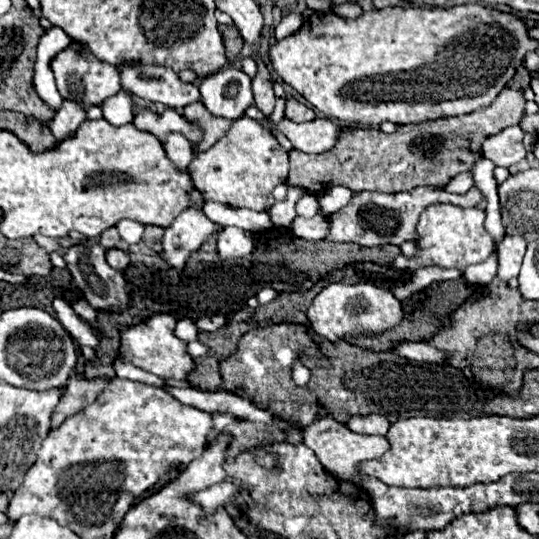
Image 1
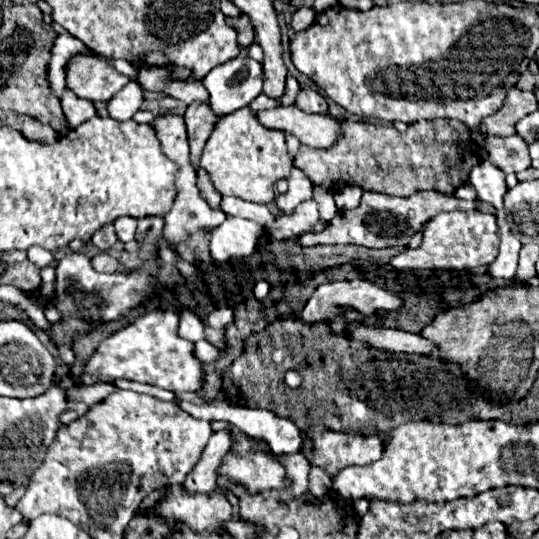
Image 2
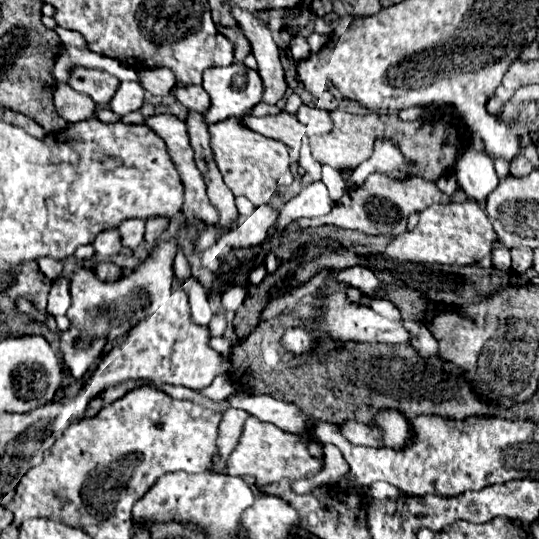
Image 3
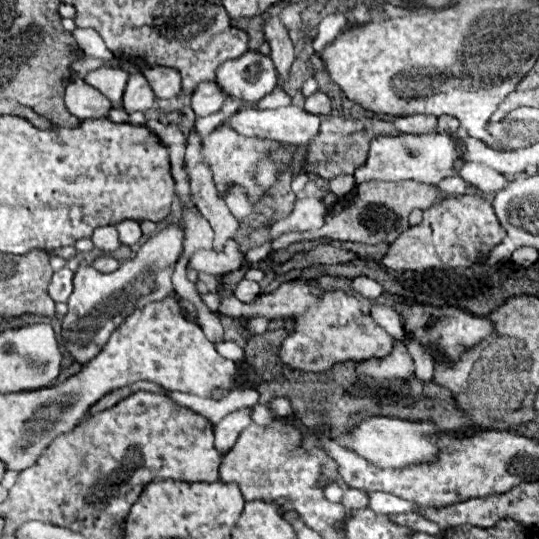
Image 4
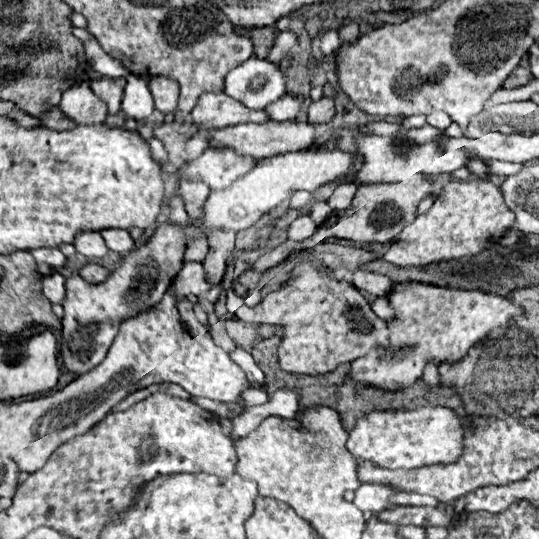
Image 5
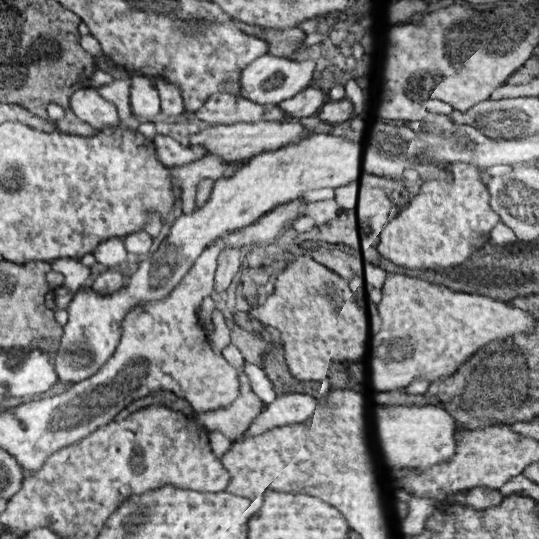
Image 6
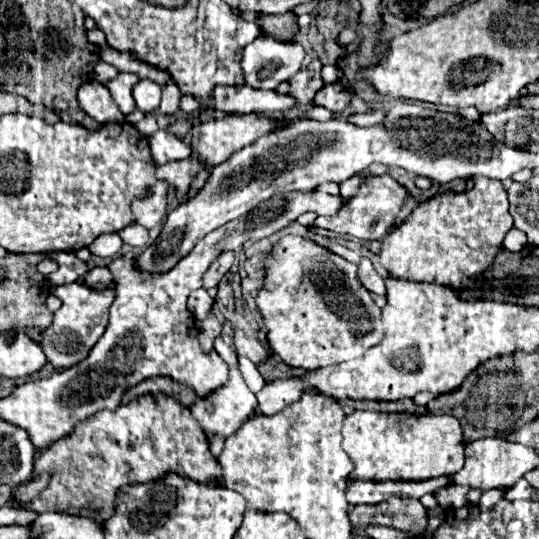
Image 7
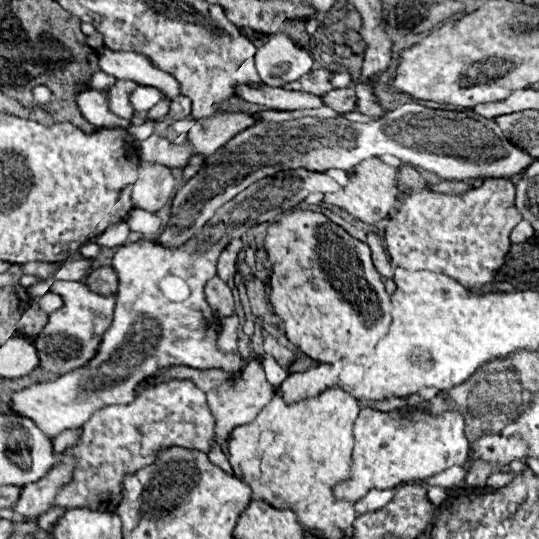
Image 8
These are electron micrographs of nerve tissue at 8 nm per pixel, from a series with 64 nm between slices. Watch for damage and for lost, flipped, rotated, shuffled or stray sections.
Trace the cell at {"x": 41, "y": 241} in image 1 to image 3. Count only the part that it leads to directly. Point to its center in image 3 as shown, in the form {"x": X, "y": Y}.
{"x": 51, "y": 268}

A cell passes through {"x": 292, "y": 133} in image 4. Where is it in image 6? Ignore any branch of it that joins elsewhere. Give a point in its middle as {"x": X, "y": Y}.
{"x": 234, "y": 143}

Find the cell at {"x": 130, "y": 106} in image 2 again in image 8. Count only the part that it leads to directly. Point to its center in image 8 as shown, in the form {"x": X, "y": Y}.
{"x": 143, "y": 100}

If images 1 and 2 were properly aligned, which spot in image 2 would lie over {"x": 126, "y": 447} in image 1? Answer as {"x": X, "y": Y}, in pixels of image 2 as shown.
{"x": 125, "y": 454}

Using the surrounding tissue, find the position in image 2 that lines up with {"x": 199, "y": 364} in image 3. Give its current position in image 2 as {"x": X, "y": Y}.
{"x": 199, "y": 373}

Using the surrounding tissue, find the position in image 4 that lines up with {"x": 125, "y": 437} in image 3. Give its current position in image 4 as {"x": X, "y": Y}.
{"x": 120, "y": 440}

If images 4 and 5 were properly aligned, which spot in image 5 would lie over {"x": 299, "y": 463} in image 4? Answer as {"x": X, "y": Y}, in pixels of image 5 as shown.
{"x": 310, "y": 466}

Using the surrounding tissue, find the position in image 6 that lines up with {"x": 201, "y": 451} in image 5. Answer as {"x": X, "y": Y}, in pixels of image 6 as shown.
{"x": 188, "y": 468}

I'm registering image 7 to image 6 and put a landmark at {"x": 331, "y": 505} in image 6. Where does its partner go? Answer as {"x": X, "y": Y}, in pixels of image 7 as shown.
{"x": 292, "y": 517}

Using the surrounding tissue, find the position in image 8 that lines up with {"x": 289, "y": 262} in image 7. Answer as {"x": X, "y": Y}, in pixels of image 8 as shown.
{"x": 297, "y": 242}

